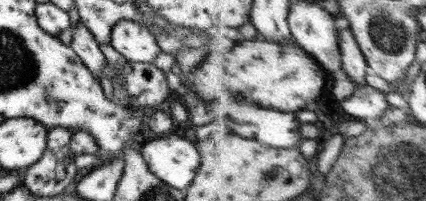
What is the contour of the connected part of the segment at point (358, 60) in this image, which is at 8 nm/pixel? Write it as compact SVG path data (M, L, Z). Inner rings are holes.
M352 26L340 31L342 53L344 54L344 71L355 83L368 83L369 72L372 72L368 57L356 38Z

